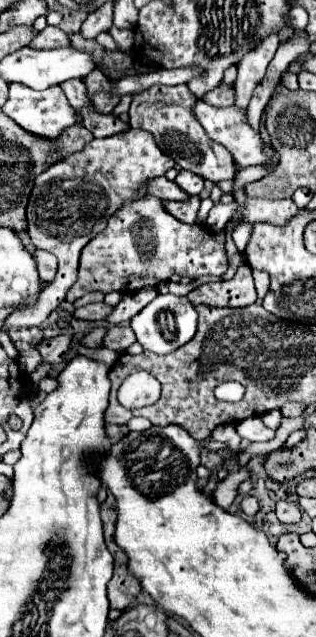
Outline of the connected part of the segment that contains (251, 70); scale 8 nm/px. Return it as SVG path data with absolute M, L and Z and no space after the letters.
M271 35L259 47L255 47L255 51L249 51L247 57L239 63L237 79L235 79L235 107L239 109L249 107L253 91L263 81L265 69L273 59L277 47L279 47L279 39L277 35Z

